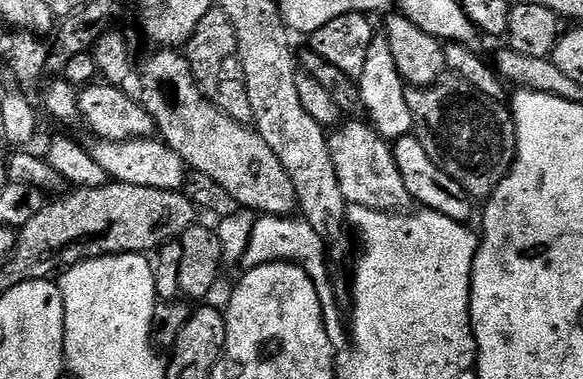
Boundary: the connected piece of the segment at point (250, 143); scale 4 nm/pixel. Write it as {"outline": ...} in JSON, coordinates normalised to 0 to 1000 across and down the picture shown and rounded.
{"outline":[[[182,82],[170,92],[158,135],[173,208],[209,235],[226,269],[261,301],[269,356],[319,430],[321,446],[377,480],[408,541],[431,549],[436,565],[494,570],[511,549],[501,470],[494,470],[480,417],[467,406],[467,385],[434,335],[400,317],[346,245],[310,135],[271,132],[245,169],[235,169],[214,90]]]}

